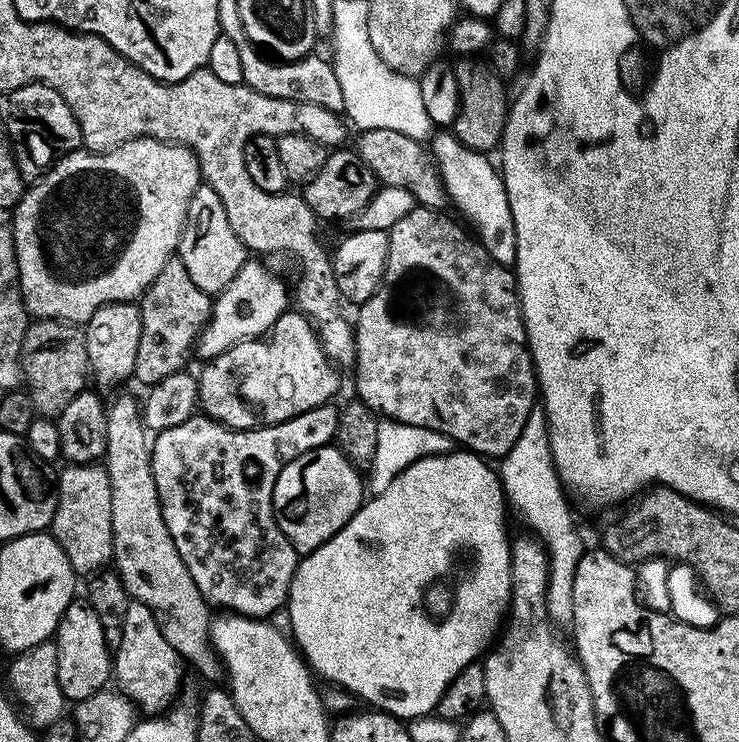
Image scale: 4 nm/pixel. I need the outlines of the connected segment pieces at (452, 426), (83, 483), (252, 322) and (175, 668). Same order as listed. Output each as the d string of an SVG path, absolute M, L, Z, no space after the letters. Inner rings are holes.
M413 206L410 214L389 228L388 257L386 270L378 290L365 304L359 305L360 312L354 316L354 331L356 333L356 392L355 395L377 417L386 420L397 420L408 426L422 426L430 430L438 430L438 434L446 434L457 445L467 451L475 452L485 458L499 458L504 456L514 442L518 442L522 434L522 426L526 426L526 418L530 418L530 410L538 404L538 385L536 383L536 367L528 349L528 339L524 329L524 319L520 309L520 295L516 289L516 278L513 269L507 264L494 262L479 239L473 238L467 231L463 232L443 211Z
M103 463L68 464L58 472L56 509L50 535L62 546L77 577L88 578L107 569L112 560L112 519L110 518L110 478Z
M256 258L249 259L242 270L234 274L234 282L230 282L230 286L226 286L226 290L215 297L212 318L200 331L200 338L196 342L194 352L197 357L204 356L205 361L210 361L235 344L254 340L271 332L278 318L289 307L290 292L289 289L288 292L284 289L283 282L264 264L267 263Z
M135 602L129 603L122 622L122 642L114 650L114 680L120 683L119 691L141 713L160 714L177 699L176 691L180 688L184 670L180 655L166 638L162 638L162 630L158 630L150 609Z

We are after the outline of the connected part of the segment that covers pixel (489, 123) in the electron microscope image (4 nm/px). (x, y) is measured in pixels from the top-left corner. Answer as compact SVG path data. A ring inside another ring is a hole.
M479 55L460 56L454 64L456 73L456 85L460 95L460 109L456 115L454 135L462 146L466 146L475 152L485 154L499 149L500 141L504 139L504 127L508 121L508 110L510 107L510 92L506 89L506 82L494 74L487 59Z

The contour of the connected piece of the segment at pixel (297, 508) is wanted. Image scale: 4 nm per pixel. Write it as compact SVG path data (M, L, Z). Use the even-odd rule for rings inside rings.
M315 448L298 458L294 458L278 474L276 485L272 491L272 511L276 514L276 526L286 534L286 538L296 548L297 553L307 554L318 546L322 546L338 530L342 530L350 522L355 512L359 512L366 499L366 484L361 473L341 454L339 448Z

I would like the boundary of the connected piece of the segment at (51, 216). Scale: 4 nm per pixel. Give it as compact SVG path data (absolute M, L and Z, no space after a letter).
M149 136L126 142L112 152L77 150L69 152L68 155L56 161L45 176L41 176L25 191L12 212L12 237L20 275L20 297L24 299L29 317L36 320L52 319L63 322L65 325L83 326L94 314L94 310L114 302L132 302L143 296L144 291L158 278L162 266L166 266L169 258L179 249L180 231L184 228L186 210L190 206L190 198L194 190L200 183L202 183L202 177L198 158L187 146L170 144L167 140L155 140Z

